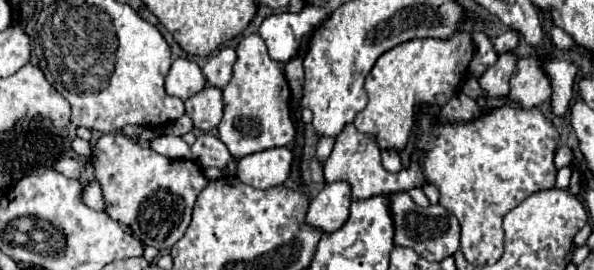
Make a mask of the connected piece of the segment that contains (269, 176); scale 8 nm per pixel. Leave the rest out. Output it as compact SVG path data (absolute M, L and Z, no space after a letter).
M272 148L244 156L236 164L236 176L240 182L254 188L272 188L282 184L292 166L292 152L288 148Z

